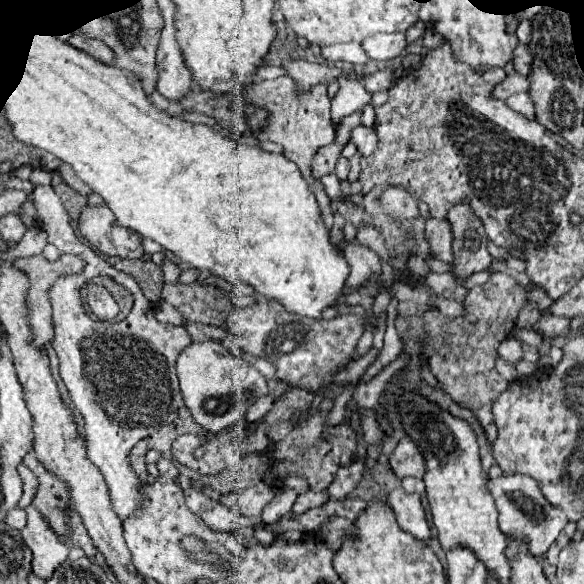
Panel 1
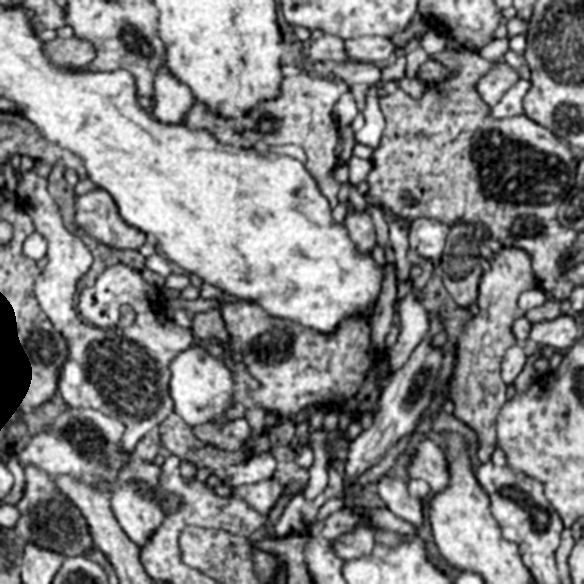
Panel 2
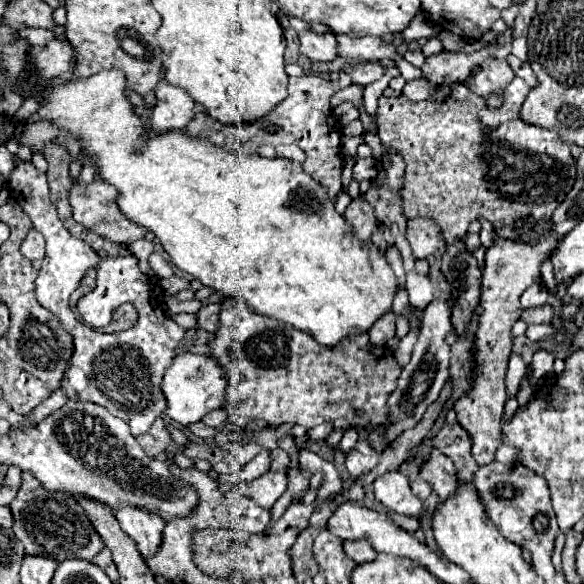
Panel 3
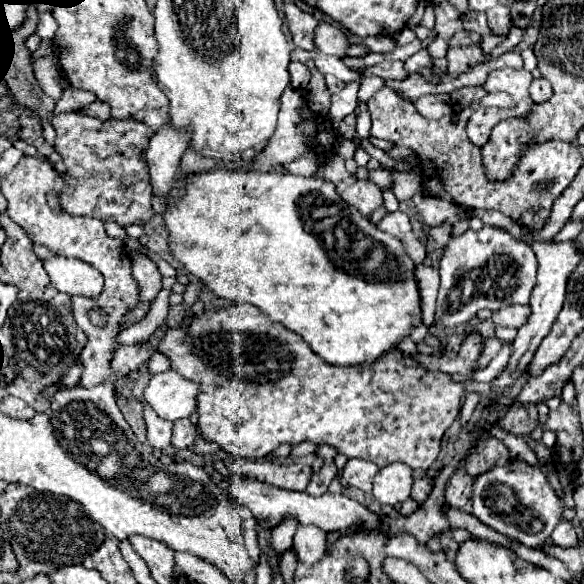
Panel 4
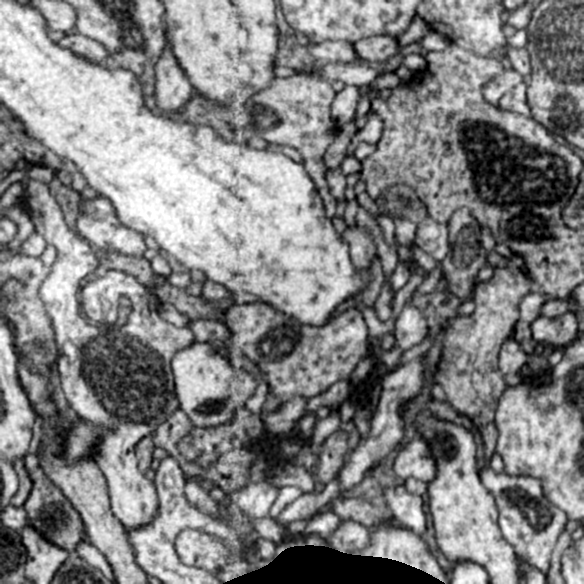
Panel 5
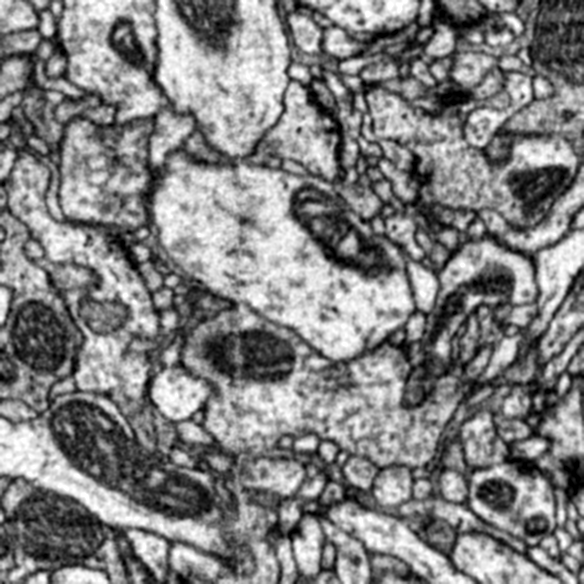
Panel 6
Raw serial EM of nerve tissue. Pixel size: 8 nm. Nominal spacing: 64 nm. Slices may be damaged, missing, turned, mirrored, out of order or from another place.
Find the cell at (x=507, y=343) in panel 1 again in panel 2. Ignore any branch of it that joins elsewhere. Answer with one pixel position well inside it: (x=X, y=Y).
(x=515, y=360)

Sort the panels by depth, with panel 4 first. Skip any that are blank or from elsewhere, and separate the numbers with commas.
4, 6, 3, 2, 5, 1

